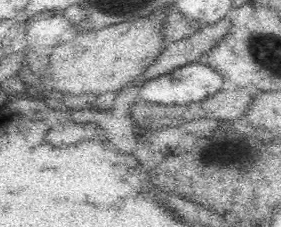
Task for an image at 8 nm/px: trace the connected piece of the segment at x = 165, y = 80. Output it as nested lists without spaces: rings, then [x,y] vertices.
[[[195,62],[150,79],[139,88],[139,98],[166,106],[197,103],[215,95],[224,80],[222,73]]]

